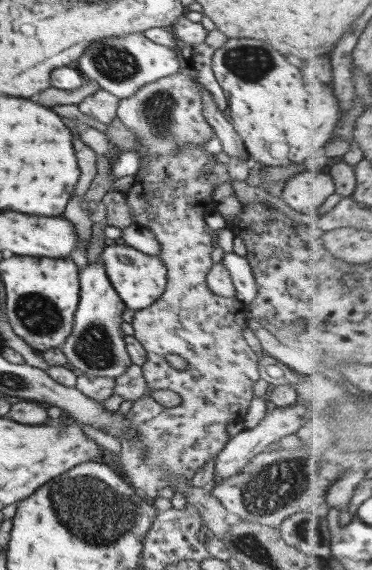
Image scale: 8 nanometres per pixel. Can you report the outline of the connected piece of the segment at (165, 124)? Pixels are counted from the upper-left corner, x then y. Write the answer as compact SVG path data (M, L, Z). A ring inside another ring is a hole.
M174 73L170 76L163 76L162 78L158 78L154 82L149 82L147 85L140 86L140 90L136 90L136 94L132 94L130 98L124 98L124 100L119 100L118 107L115 110L115 116L120 122L123 122L123 125L133 134L135 137L135 142L137 142L136 150L140 150L144 152L144 155L140 157L139 164L144 164L146 172L142 175L135 175L134 180L128 188L122 192L123 197L125 198L126 204L129 208L129 213L131 219L134 224L138 224L140 227L144 227L156 243L159 244L159 253L157 257L163 262L165 266L165 287L162 291L162 294L150 305L143 309L138 309L134 311L134 315L132 316L132 320L130 324L133 328L133 337L142 345L142 348L145 350L145 361L141 368L141 373L143 374L147 390L152 392L152 390L172 390L172 392L176 392L178 396L181 398L181 402L179 405L174 407L162 407L158 405L151 397L150 393L146 391L139 399L136 399L130 409L127 410L125 417L127 418L127 423L129 427L132 427L136 431L136 435L134 435L134 439L118 439L120 444L120 452L118 454L120 466L122 468L122 474L127 477L128 482L131 484L131 487L137 489L137 492L149 501L154 500L158 495L156 492L160 490L160 488L173 487L172 480L174 478L182 478L182 480L190 480L192 476L196 474L196 470L200 470L200 467L204 466L206 462L210 462L210 460L214 460L217 454L220 453L220 450L226 445L228 442L228 434L225 431L225 426L229 422L242 422L243 416L246 414L248 405L250 401L253 399L252 395L252 385L259 378L259 372L257 369L257 354L250 349L250 346L246 345L244 338L242 337L242 328L247 326L247 314L245 310L247 310L246 305L236 299L235 297L218 297L217 294L214 294L205 283L205 276L207 270L212 265L212 260L210 259L210 252L213 250L212 248L212 234L211 228L206 225L204 221L204 217L208 216L215 209L215 202L212 200L212 190L214 190L214 186L217 184L224 184L226 180L228 180L228 173L226 172L226 164L219 163L214 160L214 155L211 155L204 151L202 147L205 142L208 142L210 138L213 136L212 127L206 122L204 115L202 114L202 100L200 100L200 92L196 90L196 85L194 81L189 79L188 75L184 73ZM183 144L187 144L188 148L183 151L177 151L176 148L178 146L182 146ZM166 354L178 354L188 362L188 367L183 370L174 369L170 367L168 363L164 360L164 356Z

